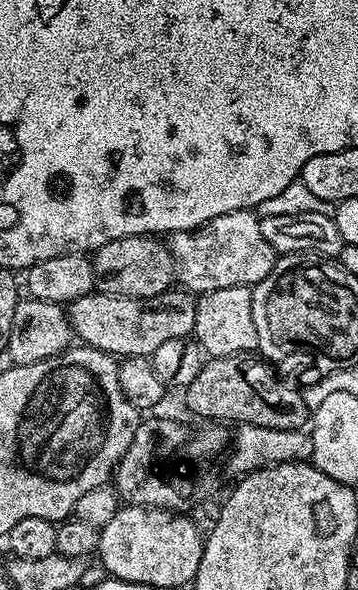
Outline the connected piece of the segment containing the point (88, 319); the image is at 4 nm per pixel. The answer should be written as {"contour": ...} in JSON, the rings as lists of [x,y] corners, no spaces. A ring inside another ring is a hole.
{"contour":[[[170,290],[155,297],[113,297],[99,291],[91,291],[77,301],[68,305],[68,322],[74,335],[84,341],[90,349],[105,351],[107,354],[119,358],[150,357],[157,350],[158,345],[165,344],[171,339],[190,337],[194,333],[196,324],[196,299],[185,290]]]}

